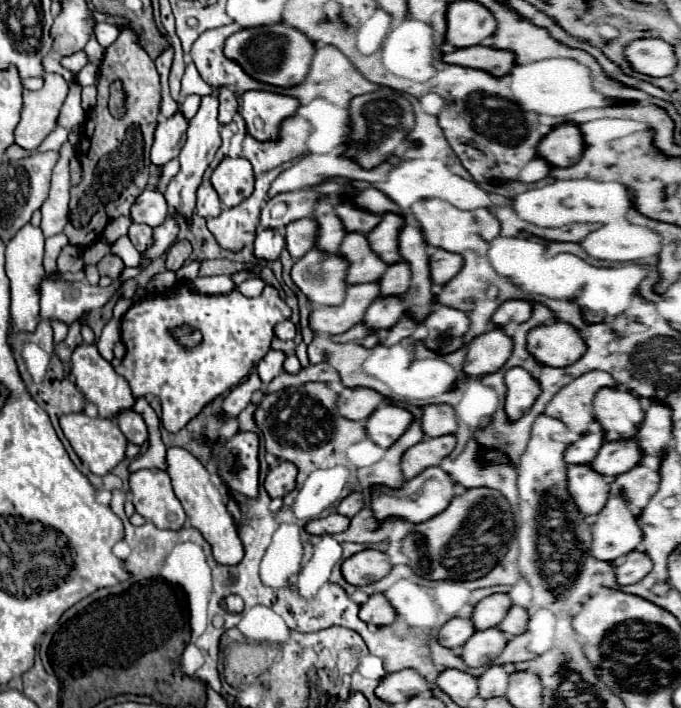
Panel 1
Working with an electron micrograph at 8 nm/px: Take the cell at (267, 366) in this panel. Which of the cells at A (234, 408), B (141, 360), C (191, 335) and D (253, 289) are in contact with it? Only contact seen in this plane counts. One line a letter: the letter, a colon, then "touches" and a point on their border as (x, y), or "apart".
A: touches (260, 378)
B: touches (262, 358)
C: apart
D: apart

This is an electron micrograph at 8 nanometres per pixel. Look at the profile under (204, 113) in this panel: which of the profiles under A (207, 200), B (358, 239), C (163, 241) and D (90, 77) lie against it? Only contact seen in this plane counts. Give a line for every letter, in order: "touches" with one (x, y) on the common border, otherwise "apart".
A: touches (197, 188)
B: apart
C: touches (176, 210)
D: apart

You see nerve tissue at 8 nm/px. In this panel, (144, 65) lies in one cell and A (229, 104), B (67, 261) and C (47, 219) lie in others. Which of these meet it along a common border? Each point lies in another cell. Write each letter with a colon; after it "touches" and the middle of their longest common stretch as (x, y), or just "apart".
A: apart
B: touches (75, 245)
C: touches (68, 209)

